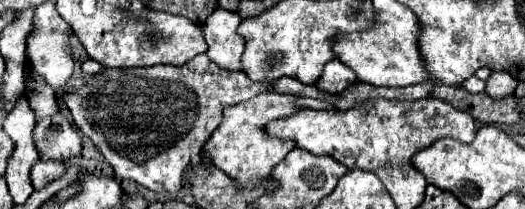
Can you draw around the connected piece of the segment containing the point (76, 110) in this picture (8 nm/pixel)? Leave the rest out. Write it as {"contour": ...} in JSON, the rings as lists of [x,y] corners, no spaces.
{"contour":[[[198,55],[188,63],[176,65],[154,65],[154,67],[134,67],[134,69],[106,69],[102,71],[104,83],[98,81],[96,89],[90,93],[74,91],[64,93],[64,105],[70,109],[76,127],[98,147],[106,157],[116,177],[138,181],[142,187],[148,187],[156,193],[178,193],[182,187],[182,171],[190,163],[194,153],[200,153],[206,139],[222,121],[222,111],[226,107],[248,101],[254,95],[262,93],[282,93],[294,97],[314,97],[314,85],[302,85],[294,77],[282,77],[282,81],[250,81],[246,73],[226,71],[218,67],[208,55]]]}

